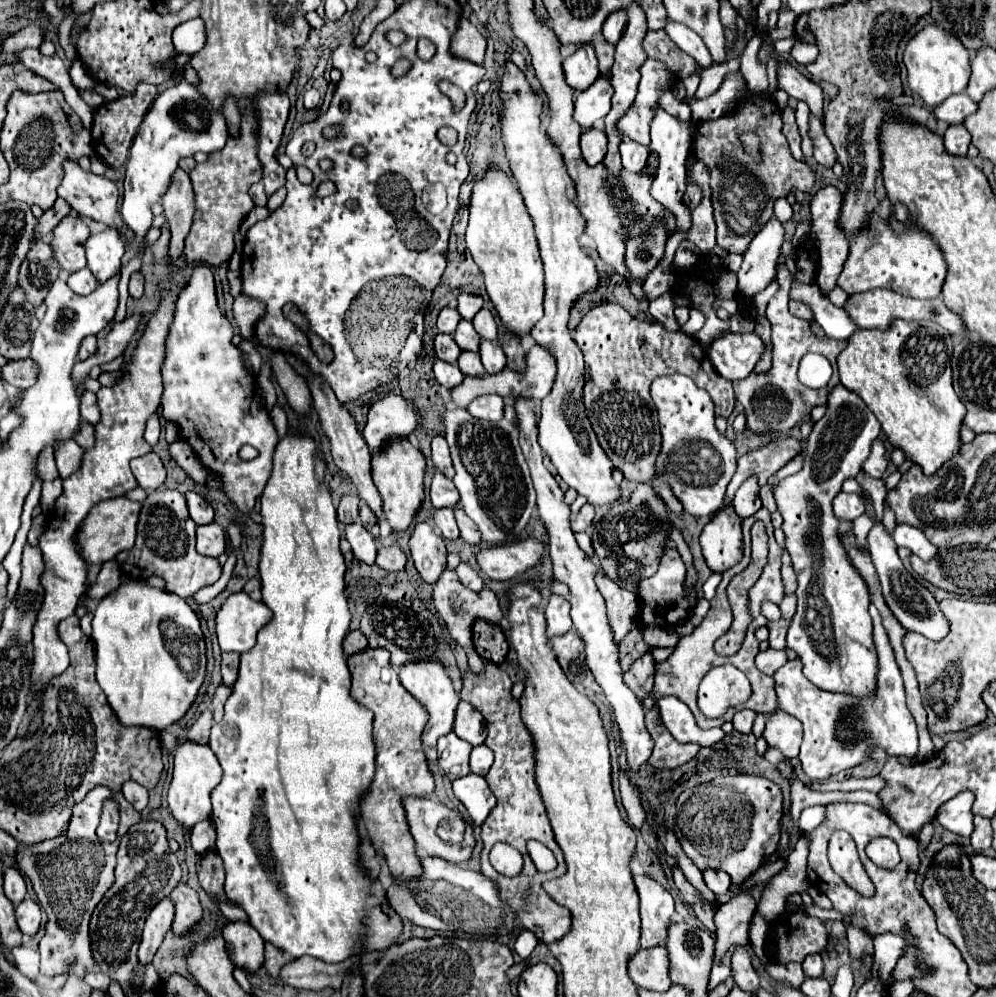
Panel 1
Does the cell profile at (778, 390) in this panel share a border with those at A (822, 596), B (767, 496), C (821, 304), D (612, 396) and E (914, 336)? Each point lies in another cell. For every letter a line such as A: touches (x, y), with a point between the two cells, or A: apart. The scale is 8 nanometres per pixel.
A: touches (829, 392)
B: apart
C: touches (825, 332)
D: touches (734, 392)
E: touches (836, 361)

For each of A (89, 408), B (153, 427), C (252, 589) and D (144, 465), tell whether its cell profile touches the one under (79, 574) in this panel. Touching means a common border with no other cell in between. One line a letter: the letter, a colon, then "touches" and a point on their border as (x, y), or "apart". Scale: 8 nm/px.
A: touches (99, 408)
B: touches (145, 429)
C: apart
D: touches (131, 469)

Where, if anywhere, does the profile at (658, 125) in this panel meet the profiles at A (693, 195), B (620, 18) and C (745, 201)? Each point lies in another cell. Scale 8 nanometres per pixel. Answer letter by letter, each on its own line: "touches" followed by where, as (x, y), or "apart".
A: touches (683, 197)
B: apart
C: touches (692, 138)

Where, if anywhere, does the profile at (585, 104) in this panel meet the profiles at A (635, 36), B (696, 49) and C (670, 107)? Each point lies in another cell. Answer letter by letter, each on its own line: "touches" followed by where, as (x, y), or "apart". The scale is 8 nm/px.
A: touches (611, 96)
B: apart
C: apart

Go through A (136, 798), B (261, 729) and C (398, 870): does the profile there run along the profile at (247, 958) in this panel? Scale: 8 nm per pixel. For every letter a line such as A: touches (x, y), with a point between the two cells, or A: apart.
A: apart
B: touches (257, 931)
C: apart

